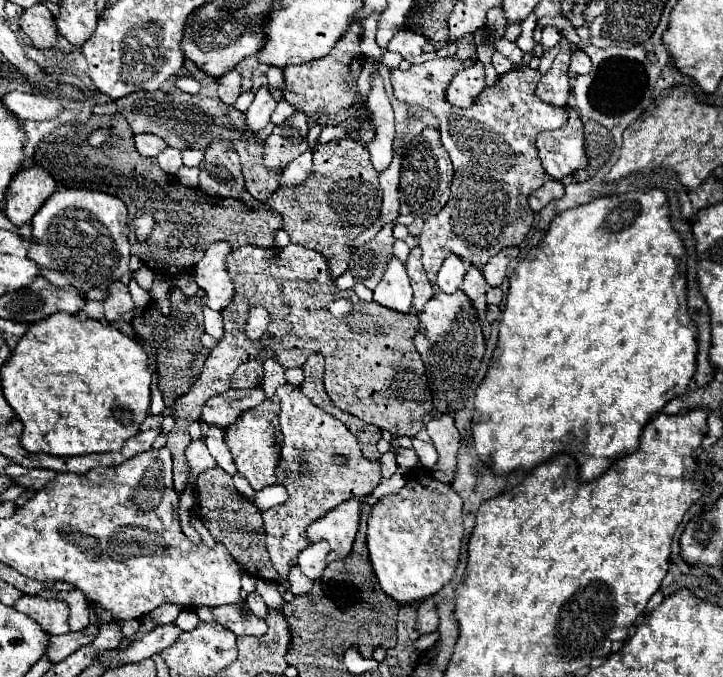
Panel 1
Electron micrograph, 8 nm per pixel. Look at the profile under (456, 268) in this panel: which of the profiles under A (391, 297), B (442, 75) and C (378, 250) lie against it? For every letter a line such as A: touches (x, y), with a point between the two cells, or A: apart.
A: apart
B: touches (444, 260)
C: apart

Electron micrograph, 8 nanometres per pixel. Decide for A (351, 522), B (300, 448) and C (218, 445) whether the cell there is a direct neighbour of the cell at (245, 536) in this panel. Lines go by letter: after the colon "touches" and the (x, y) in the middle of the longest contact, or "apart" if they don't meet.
A: apart
B: touches (267, 551)
C: touches (225, 470)

